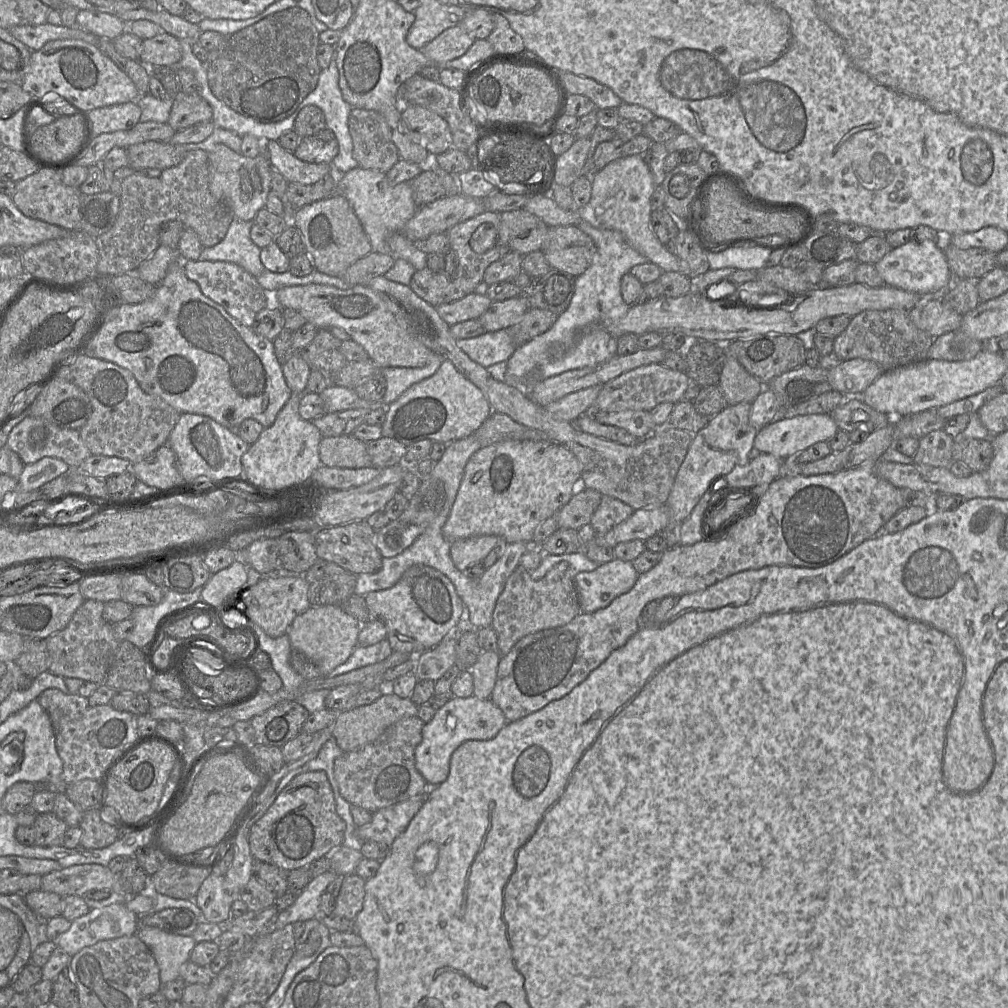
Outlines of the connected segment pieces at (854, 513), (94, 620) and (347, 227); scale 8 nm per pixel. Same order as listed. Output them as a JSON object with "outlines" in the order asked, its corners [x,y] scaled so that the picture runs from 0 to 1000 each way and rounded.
{"outlines":[[[[866,460],[854,461],[847,464],[834,466],[828,469],[808,472],[797,472],[793,470],[775,470],[760,484],[757,484],[755,490],[749,490],[749,492],[747,493],[747,503],[742,506],[742,509],[738,513],[727,519],[718,529],[716,529],[711,534],[697,535],[688,541],[674,540],[658,548],[654,559],[643,567],[634,570],[632,577],[630,578],[628,583],[621,589],[618,589],[609,594],[604,601],[594,604],[589,608],[576,608],[566,617],[560,621],[538,625],[519,632],[515,637],[512,638],[512,640],[503,650],[497,652],[494,661],[492,679],[490,681],[486,694],[499,705],[502,713],[504,714],[503,716],[515,714],[531,705],[538,703],[547,695],[556,693],[563,689],[569,682],[578,677],[588,665],[594,662],[608,646],[618,642],[623,637],[623,635],[635,624],[634,611],[636,610],[638,603],[644,597],[648,595],[656,595],[662,591],[676,592],[681,589],[689,588],[723,571],[740,565],[754,564],[757,563],[768,561],[813,563],[822,560],[835,553],[858,536],[861,536],[870,531],[871,529],[875,528],[878,519],[890,508],[892,508],[899,502],[904,501],[904,498],[906,497],[909,497],[909,490],[907,488],[905,488],[904,486],[891,484],[885,481],[883,478],[870,472],[866,466]]],[[[84,595],[67,620],[45,635],[50,652],[49,667],[63,673],[77,673],[96,680],[103,678],[120,636],[114,632],[112,619],[103,615],[102,603],[103,598],[100,596]]],[[[336,191],[293,208],[288,222],[298,229],[303,250],[310,258],[312,267],[326,274],[339,273],[352,259],[369,249],[347,201]]]]}

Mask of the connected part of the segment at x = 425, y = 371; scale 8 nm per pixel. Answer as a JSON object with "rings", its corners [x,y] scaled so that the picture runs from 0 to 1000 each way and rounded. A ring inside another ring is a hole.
{"rings":[[[429,351],[429,356],[420,364],[380,364],[378,370],[383,376],[383,388],[379,402],[384,404],[394,397],[406,384],[429,373],[437,364],[439,357],[438,352]]]}

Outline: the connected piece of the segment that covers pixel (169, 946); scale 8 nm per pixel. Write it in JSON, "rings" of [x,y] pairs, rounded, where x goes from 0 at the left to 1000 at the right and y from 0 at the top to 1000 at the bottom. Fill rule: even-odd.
{"rings":[[[138,919],[135,928],[151,944],[158,959],[161,977],[179,969],[180,958],[188,952],[188,945],[194,938],[190,929],[174,928],[151,919]]]}

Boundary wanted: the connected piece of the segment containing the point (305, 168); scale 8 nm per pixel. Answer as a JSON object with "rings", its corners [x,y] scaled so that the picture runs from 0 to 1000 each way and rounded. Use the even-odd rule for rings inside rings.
{"rings":[[[258,137],[260,150],[271,168],[275,169],[285,181],[312,183],[327,172],[327,162],[306,162],[296,158],[291,151],[280,147],[274,139]]]}

